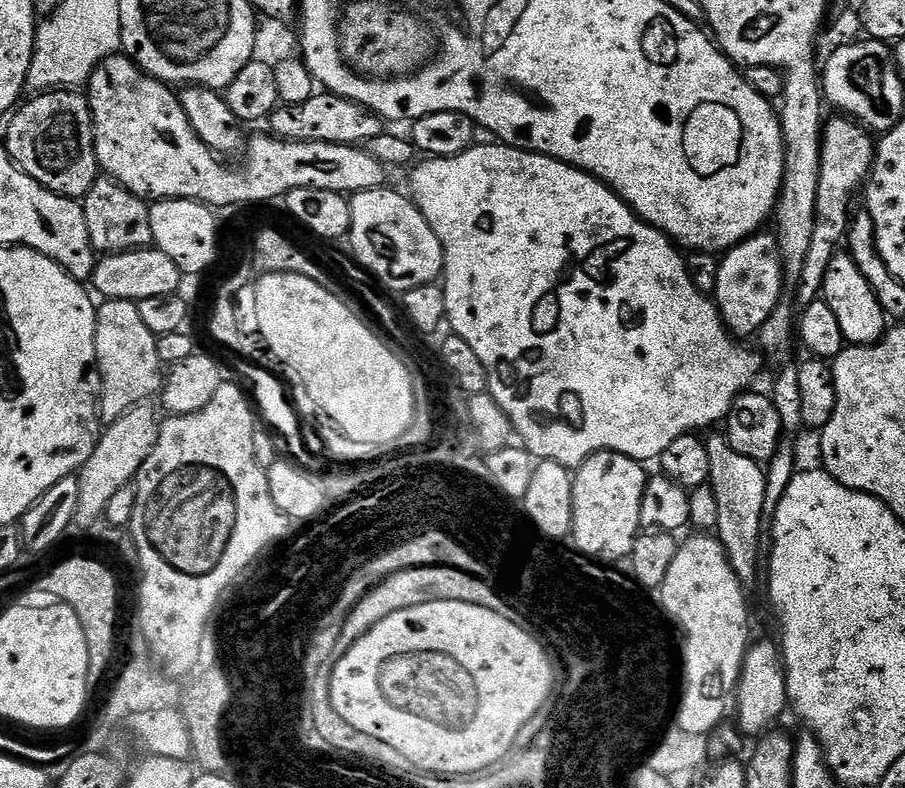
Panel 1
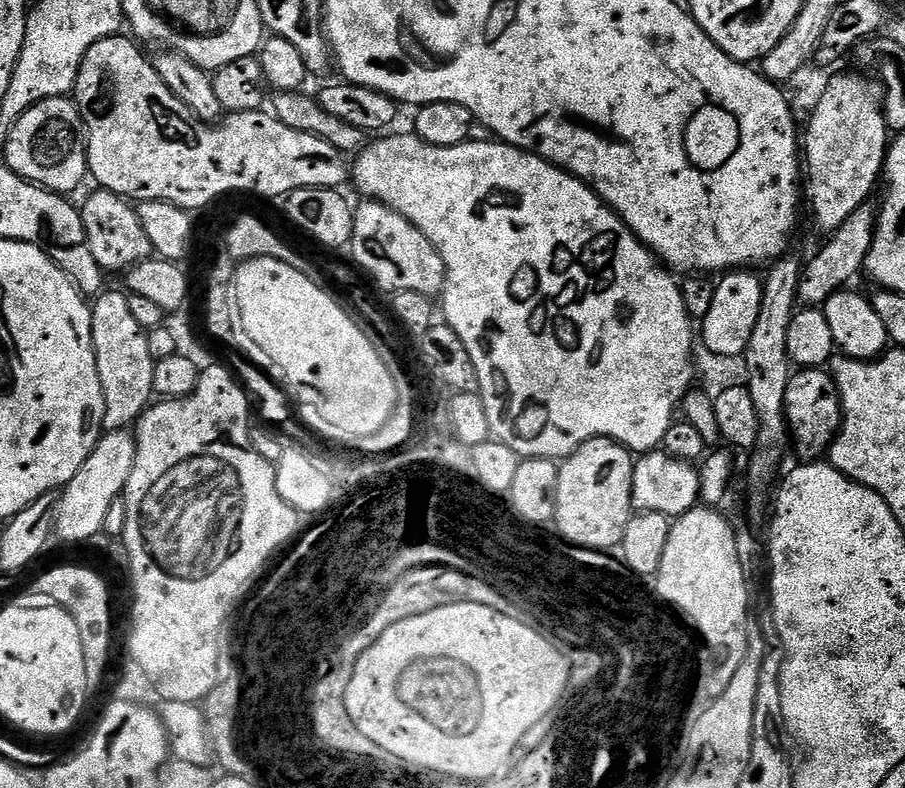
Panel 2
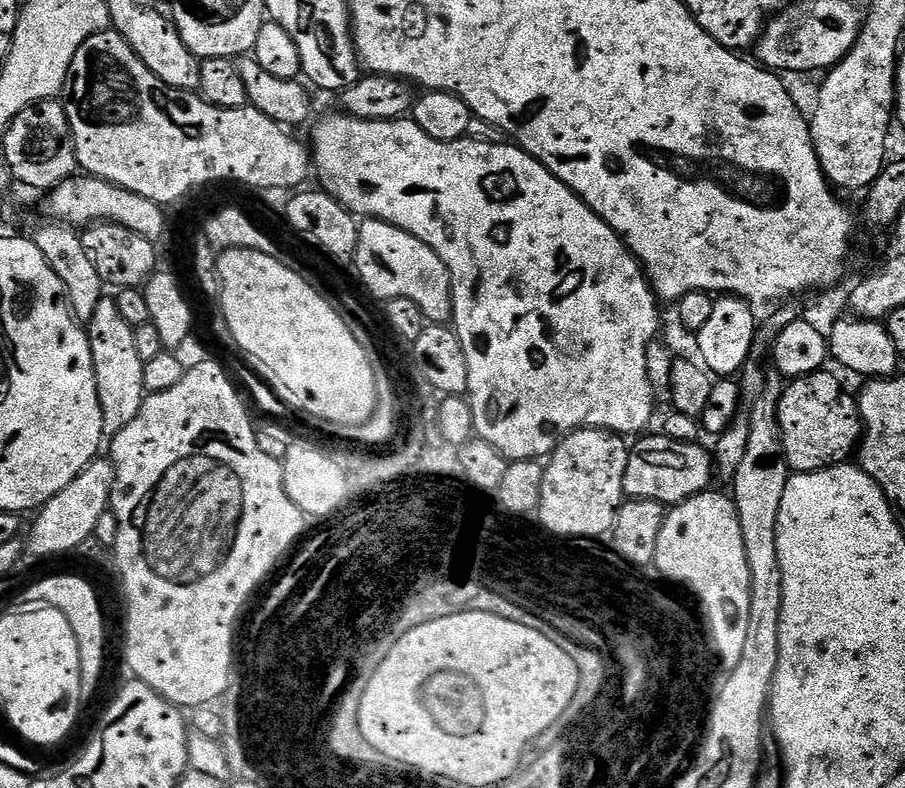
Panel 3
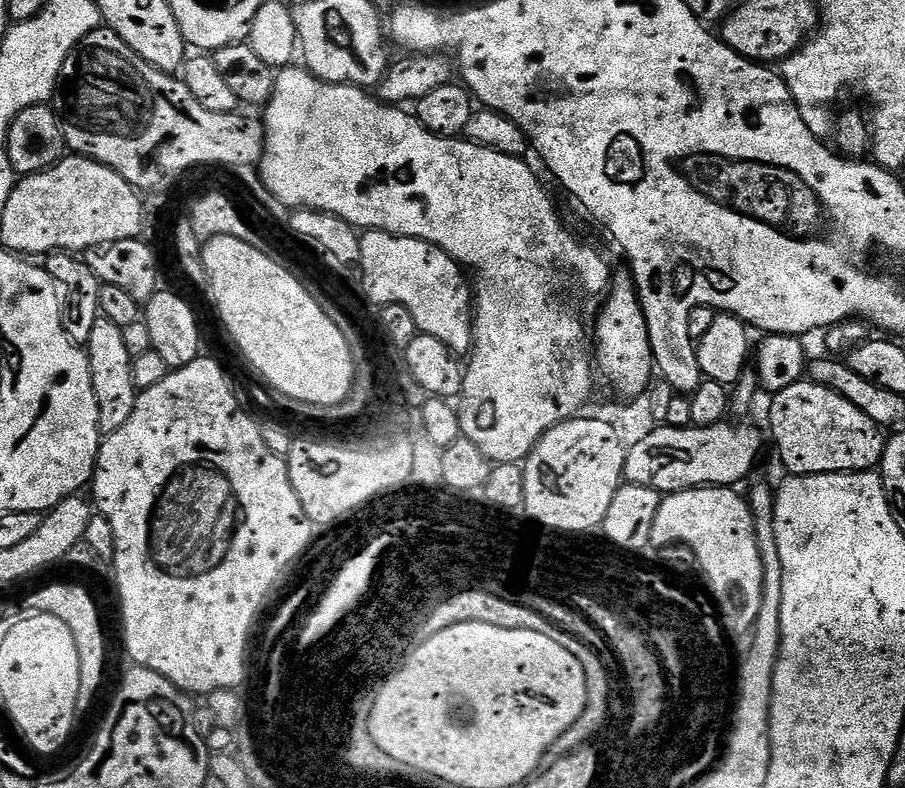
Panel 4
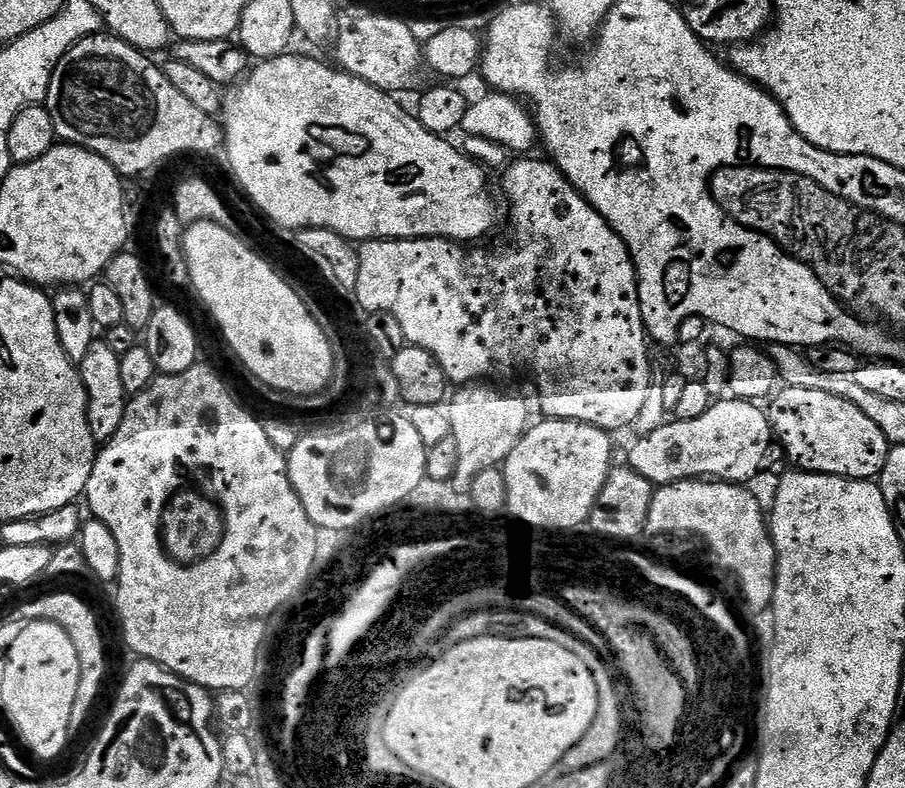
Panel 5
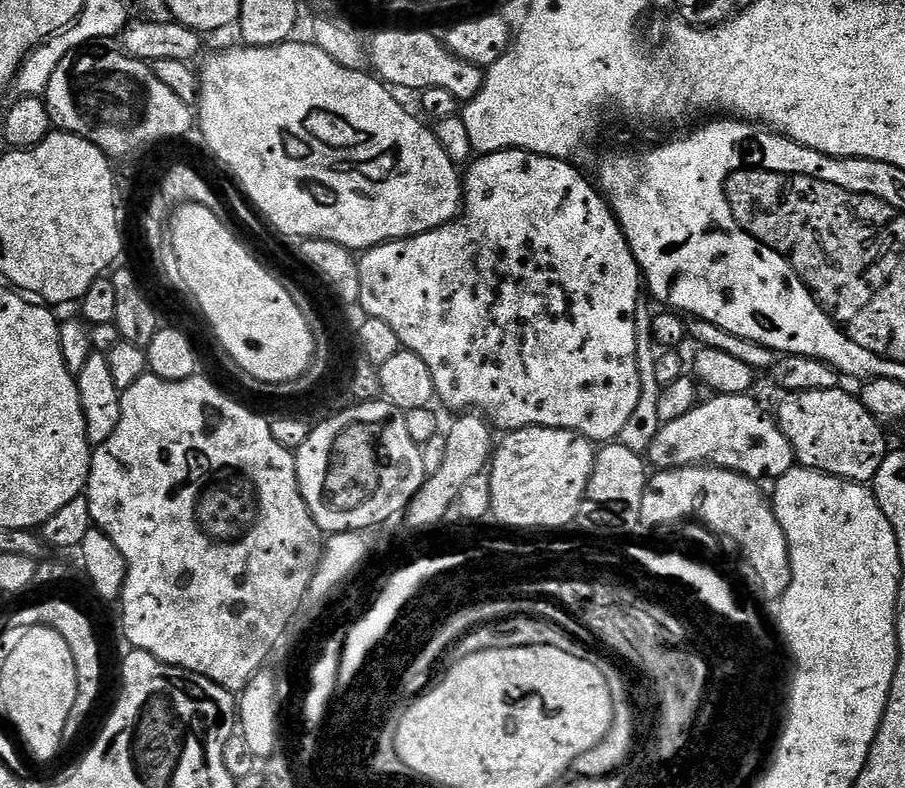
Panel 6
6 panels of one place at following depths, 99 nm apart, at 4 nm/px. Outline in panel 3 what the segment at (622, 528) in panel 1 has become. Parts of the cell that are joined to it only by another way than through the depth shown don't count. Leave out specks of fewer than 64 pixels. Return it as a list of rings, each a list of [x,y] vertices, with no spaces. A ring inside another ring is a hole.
[[[582,428],[563,437],[552,455],[547,457],[543,465],[544,481],[541,484],[541,492],[544,494],[542,514],[544,520],[548,520],[548,528],[556,528],[554,536],[600,538],[596,536],[607,537],[611,533],[620,505],[626,499],[624,479],[630,448],[620,440],[623,439],[617,433],[603,428]]]

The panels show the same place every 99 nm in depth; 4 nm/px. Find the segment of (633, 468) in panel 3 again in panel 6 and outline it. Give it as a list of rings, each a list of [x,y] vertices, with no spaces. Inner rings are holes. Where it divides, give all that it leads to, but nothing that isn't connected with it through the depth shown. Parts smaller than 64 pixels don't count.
[[[716,394],[712,402],[697,403],[690,414],[682,414],[682,418],[674,418],[674,422],[661,424],[657,437],[646,453],[647,463],[656,470],[685,466],[725,468],[757,482],[763,481],[763,476],[768,482],[775,482],[793,468],[796,456],[779,424],[769,413],[767,416],[760,409],[759,402],[752,398],[748,394]]]

